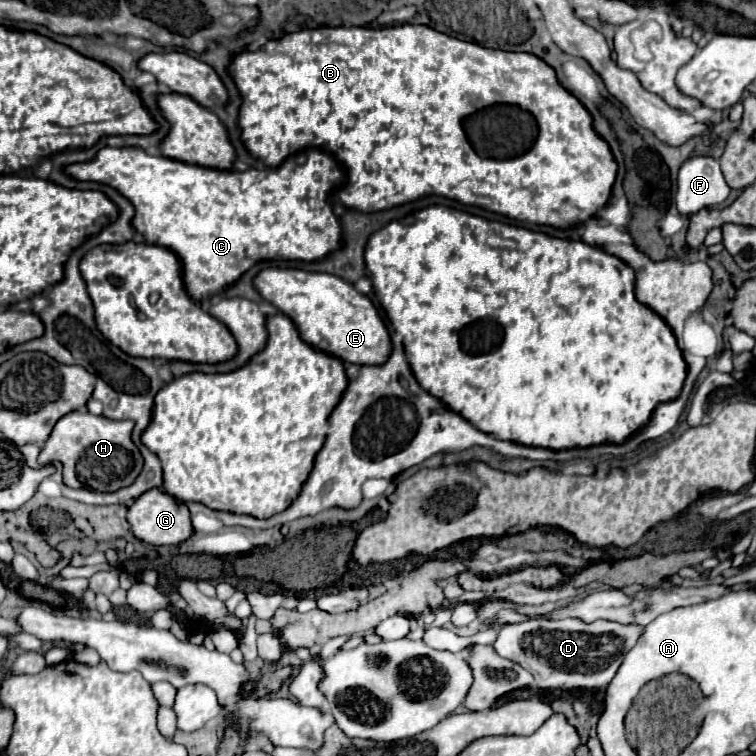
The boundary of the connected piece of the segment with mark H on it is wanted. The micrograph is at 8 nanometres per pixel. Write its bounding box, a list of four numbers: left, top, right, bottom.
[39,410,143,492]

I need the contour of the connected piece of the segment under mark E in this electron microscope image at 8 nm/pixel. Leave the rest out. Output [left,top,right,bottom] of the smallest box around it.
[255,268,393,366]

